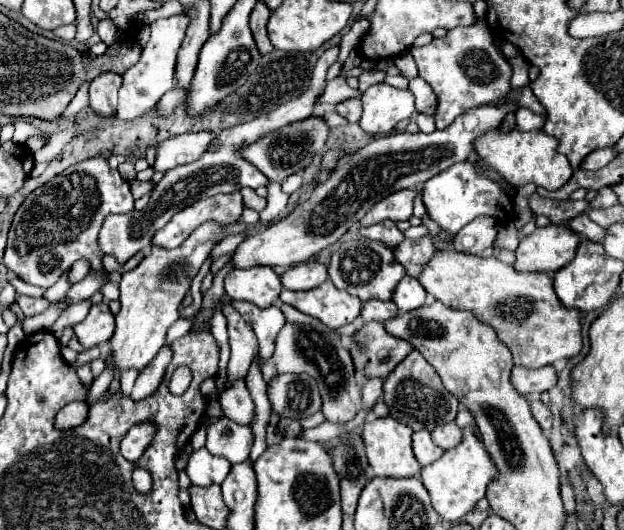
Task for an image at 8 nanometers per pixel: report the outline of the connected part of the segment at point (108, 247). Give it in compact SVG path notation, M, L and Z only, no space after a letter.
M337 45L325 49L325 53L319 57L319 61L315 65L311 87L299 99L293 99L293 101L285 103L285 105L277 107L275 111L271 111L267 115L259 115L257 119L253 119L249 123L241 123L241 125L231 127L227 131L213 131L215 139L209 145L209 151L205 151L205 155L201 159L197 159L197 163L187 163L183 167L173 167L173 169L165 171L165 177L155 185L155 189L151 193L151 199L149 199L149 203L147 203L147 207L143 211L133 209L133 211L125 213L125 215L109 215L109 217L105 217L105 223L103 223L101 233L99 233L101 251L105 255L115 255L119 259L119 263L125 263L135 253L139 253L145 247L149 247L153 235L177 211L193 205L195 201L205 199L205 197L213 197L213 195L221 195L221 193L233 193L233 191L239 191L241 187L257 189L261 185L267 185L269 179L265 175L261 175L261 171L257 171L257 167L253 167L247 159L243 159L241 151L249 143L255 143L257 139L261 139L261 137L265 137L265 135L269 135L273 131L279 131L281 127L285 127L289 123L295 123L295 121L311 117L311 113L315 109L315 103L317 103L317 97L319 97L319 93L323 91L323 85L325 85L325 73L327 73L329 65L333 65L337 61L337 55L339 55Z

